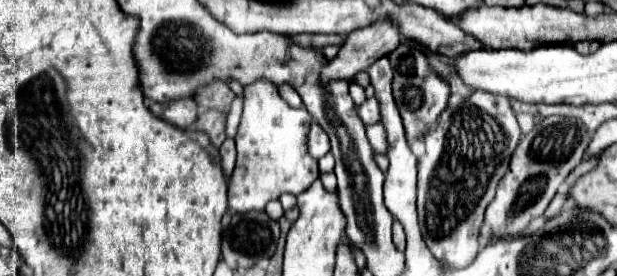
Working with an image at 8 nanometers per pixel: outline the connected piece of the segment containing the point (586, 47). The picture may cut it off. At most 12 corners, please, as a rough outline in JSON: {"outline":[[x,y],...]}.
{"outline":[[583,40],[572,47],[580,54],[594,53],[601,43]]}

